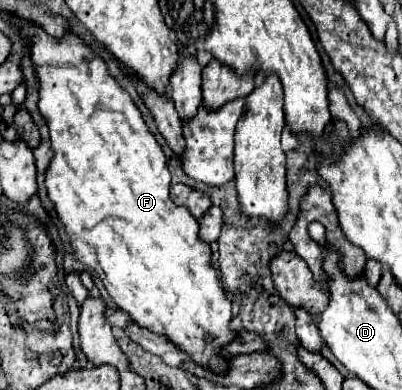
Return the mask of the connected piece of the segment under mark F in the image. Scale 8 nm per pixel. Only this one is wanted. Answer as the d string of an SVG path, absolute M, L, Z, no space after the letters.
M21 21L19 29L31 29L35 35L31 37L31 43L29 43L29 51L31 51L31 59L37 67L37 77L41 81L41 89L39 89L39 111L41 115L47 119L47 125L49 125L49 133L51 133L51 147L53 147L53 159L51 159L51 165L47 169L47 175L45 175L45 185L47 185L47 191L49 191L49 199L53 201L57 213L59 213L59 219L63 221L65 229L67 229L67 235L71 239L71 245L75 249L75 255L77 259L91 271L95 271L99 275L99 279L103 281L103 285L107 287L109 295L113 297L115 305L119 309L123 309L131 321L135 321L137 325L157 333L157 335L165 335L175 347L179 347L181 351L185 351L193 363L205 367L205 369L211 369L213 373L223 373L227 369L227 357L223 355L223 347L231 341L237 339L239 331L235 331L231 327L231 319L233 319L233 311L231 311L231 299L227 299L221 283L219 283L219 277L217 277L217 271L215 267L211 265L211 247L199 239L199 223L195 217L191 217L189 209L187 207L179 207L171 201L169 197L169 187L171 187L171 175L167 171L167 165L165 165L165 155L161 151L161 147L157 145L155 137L151 135L151 131L147 129L139 109L135 107L135 103L131 101L129 93L123 91L117 81L109 75L107 71L107 65L105 61L89 47L85 45L75 33L65 33L63 41L55 41L53 37L47 37L37 25L31 25L31 23L25 23Z

